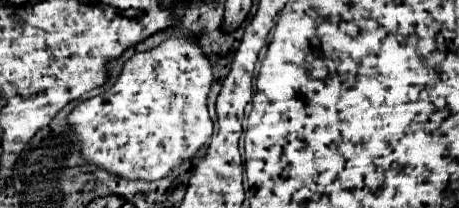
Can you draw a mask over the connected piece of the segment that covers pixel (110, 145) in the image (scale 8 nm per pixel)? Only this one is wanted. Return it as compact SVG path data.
M175 33L155 49L135 53L125 61L117 81L105 93L81 101L67 117L75 137L79 139L81 157L85 163L105 169L127 181L155 183L173 169L191 161L213 133L213 121L207 111L207 95L213 85L213 67L197 39Z

